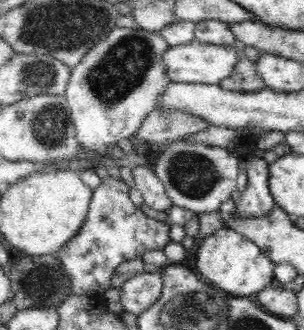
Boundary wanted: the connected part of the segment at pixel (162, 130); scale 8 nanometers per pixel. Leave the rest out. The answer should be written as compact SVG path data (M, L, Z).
M152 110L140 126L142 128L136 134L138 138L142 138L150 144L164 146L172 140L180 140L182 136L188 136L192 132L200 132L200 130L208 128L208 122L204 118L196 118L196 116L182 114L182 112L170 114L170 112Z

